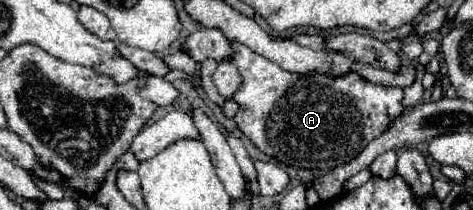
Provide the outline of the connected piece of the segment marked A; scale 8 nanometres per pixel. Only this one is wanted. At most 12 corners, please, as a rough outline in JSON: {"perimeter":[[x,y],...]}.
{"perimeter":[[231,42],[237,128],[331,170],[403,112],[403,88],[291,74]]}

